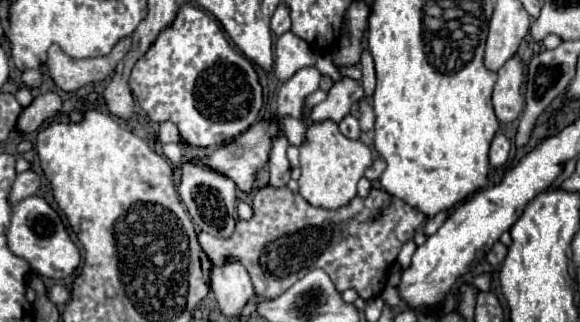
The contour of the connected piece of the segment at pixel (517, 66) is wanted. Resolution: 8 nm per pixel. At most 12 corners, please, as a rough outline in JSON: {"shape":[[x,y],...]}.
{"shape":[[510,58],[498,70],[492,104],[502,124],[524,108],[522,64]]}

